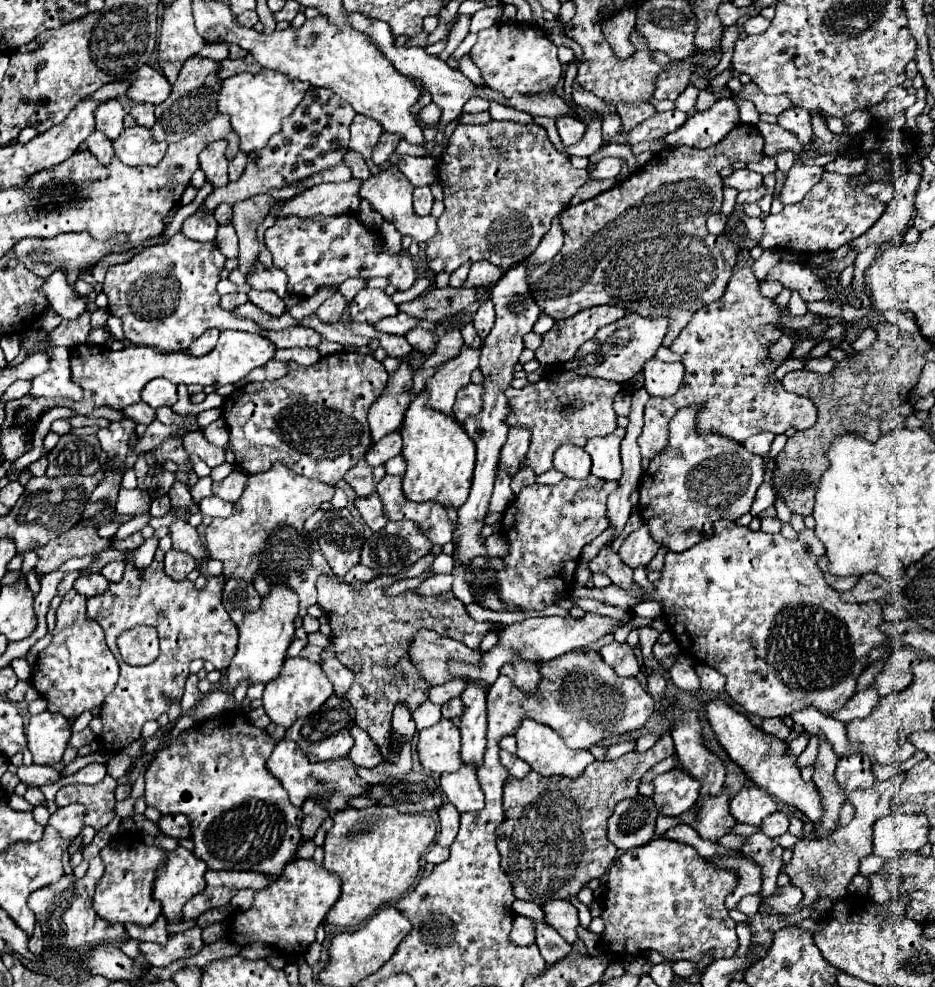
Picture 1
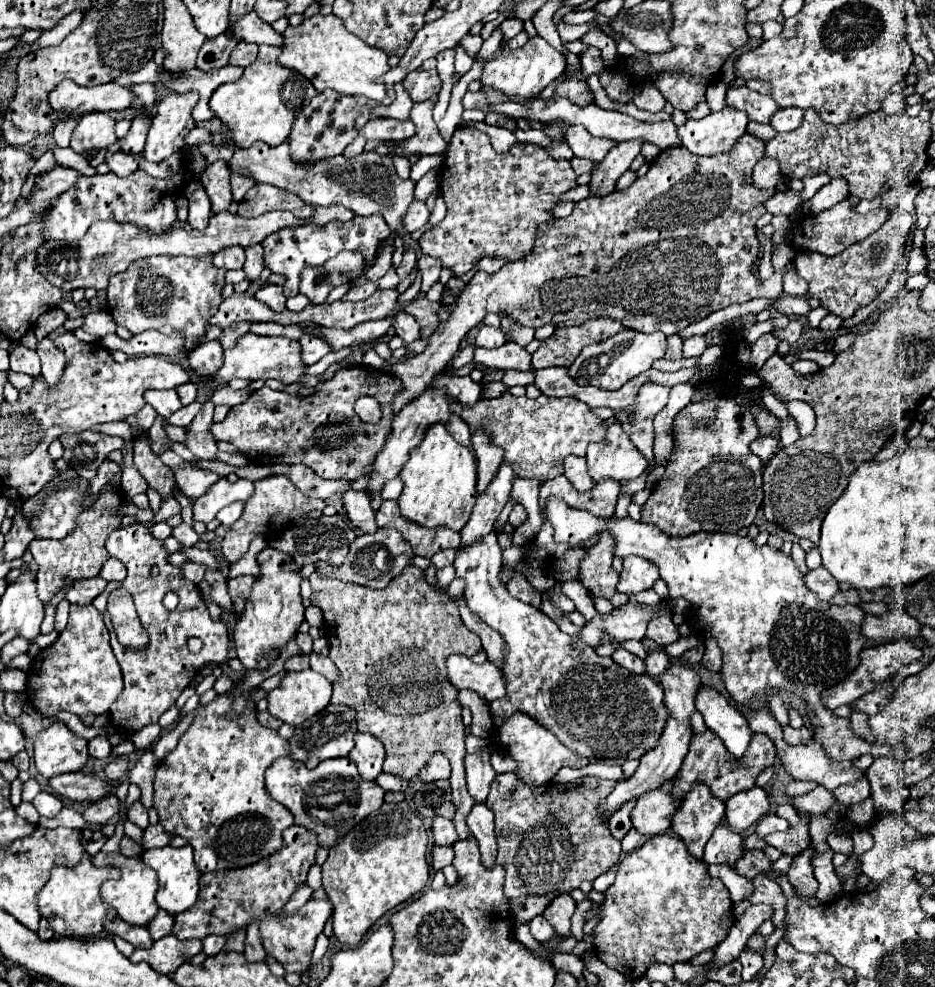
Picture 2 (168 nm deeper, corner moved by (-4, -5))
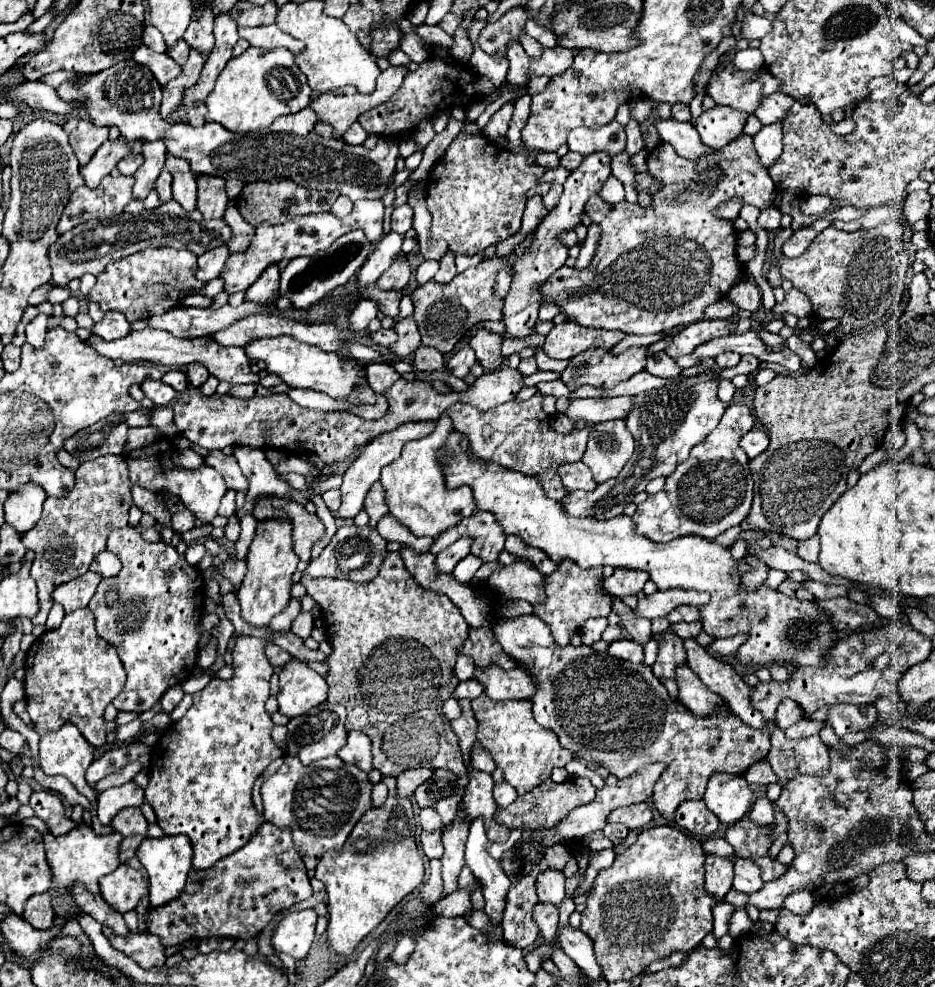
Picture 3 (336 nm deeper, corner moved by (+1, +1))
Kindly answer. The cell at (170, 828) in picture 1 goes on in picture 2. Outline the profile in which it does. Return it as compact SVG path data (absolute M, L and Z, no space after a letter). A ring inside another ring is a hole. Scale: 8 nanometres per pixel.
M157 823L157 825L149 825L143 833L143 847L145 849L153 849L153 847L165 847L169 845L169 841L173 839L175 835L173 833L165 833L163 825Z

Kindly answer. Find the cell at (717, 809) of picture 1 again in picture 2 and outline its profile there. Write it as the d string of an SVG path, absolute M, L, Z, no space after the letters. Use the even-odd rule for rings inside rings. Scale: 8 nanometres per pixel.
M719 825L705 847L705 863L729 863L735 861L743 853L743 835L731 831L727 825Z

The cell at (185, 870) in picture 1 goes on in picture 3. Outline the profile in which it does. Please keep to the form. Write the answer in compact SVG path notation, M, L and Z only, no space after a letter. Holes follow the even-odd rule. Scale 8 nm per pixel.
M176 835L176 837L160 837L160 839L152 839L146 837L138 851L136 857L140 859L140 863L144 865L144 869L150 875L150 905L152 907L160 907L172 899L176 899L186 883L186 875L192 867L192 845L190 839L186 835Z

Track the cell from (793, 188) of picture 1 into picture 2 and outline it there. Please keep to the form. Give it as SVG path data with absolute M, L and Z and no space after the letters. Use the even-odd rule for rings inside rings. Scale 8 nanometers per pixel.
M787 189L787 191L779 191L777 195L773 195L769 201L765 201L765 209L771 213L771 215L791 215L793 211L797 211L799 207L803 205L803 199L801 199L801 193L793 191L793 189Z

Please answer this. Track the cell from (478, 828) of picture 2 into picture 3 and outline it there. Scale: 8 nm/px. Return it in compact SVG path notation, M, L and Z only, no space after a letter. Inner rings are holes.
M476 819L466 841L466 865L470 867L474 877L482 881L482 893L486 899L484 913L488 915L492 927L500 927L510 879L504 875L500 863L486 853L486 843L488 837L484 831L484 823L482 819Z

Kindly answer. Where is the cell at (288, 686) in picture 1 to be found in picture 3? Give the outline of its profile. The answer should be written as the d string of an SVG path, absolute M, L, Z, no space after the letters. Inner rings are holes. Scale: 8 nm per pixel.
M290 659L280 673L278 707L288 719L308 713L312 707L326 701L328 685L314 669L298 659Z

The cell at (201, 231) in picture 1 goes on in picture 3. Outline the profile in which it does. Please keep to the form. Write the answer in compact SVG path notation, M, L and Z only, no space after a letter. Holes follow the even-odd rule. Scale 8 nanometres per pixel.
M166 153L166 169L172 173L172 193L174 199L186 209L196 209L196 177L190 171L190 163L186 159L176 159L174 155Z

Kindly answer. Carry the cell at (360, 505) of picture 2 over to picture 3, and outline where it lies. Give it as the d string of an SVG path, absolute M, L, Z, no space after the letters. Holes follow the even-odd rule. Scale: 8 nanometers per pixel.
M328 489L326 493L322 493L322 501L330 511L336 511L340 507L340 489Z

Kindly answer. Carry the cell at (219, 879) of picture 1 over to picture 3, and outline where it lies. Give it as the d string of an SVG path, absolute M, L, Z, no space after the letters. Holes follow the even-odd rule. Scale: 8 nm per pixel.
M264 823L240 851L220 859L220 863L214 863L210 869L192 869L180 899L146 911L146 927L148 933L160 937L164 947L176 947L190 939L206 937L248 941L256 937L278 911L310 897L312 887L304 863L294 849L292 833ZM202 929L206 933L202 933Z

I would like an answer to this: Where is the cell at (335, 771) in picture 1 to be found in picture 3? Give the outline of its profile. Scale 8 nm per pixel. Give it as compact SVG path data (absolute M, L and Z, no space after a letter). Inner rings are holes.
M284 757L284 765L270 775L262 785L262 799L264 799L264 819L276 827L286 827L292 831L292 841L298 855L304 861L304 867L310 871L330 849L344 847L350 831L360 821L360 817L372 807L372 783L368 775L360 771L356 765L344 763L340 757L324 757L316 763L304 767L296 757Z

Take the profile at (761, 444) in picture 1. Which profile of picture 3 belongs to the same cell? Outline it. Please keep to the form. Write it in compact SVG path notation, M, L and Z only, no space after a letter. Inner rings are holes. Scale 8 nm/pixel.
M752 429L752 431L748 431L748 433L740 439L740 447L744 449L744 453L746 453L750 459L754 459L754 457L758 457L760 453L764 453L766 447L768 447L768 443L770 443L770 439L768 439L768 433L766 433L764 429Z

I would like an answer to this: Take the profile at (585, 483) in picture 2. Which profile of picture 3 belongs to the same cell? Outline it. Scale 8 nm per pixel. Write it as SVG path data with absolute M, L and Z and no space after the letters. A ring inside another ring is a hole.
M576 461L576 463L562 463L558 467L558 475L562 479L562 485L568 489L568 491L574 491L574 489L584 489L584 491L592 491L596 489L596 481L592 479L592 471L588 471L588 467L582 463L582 461Z

